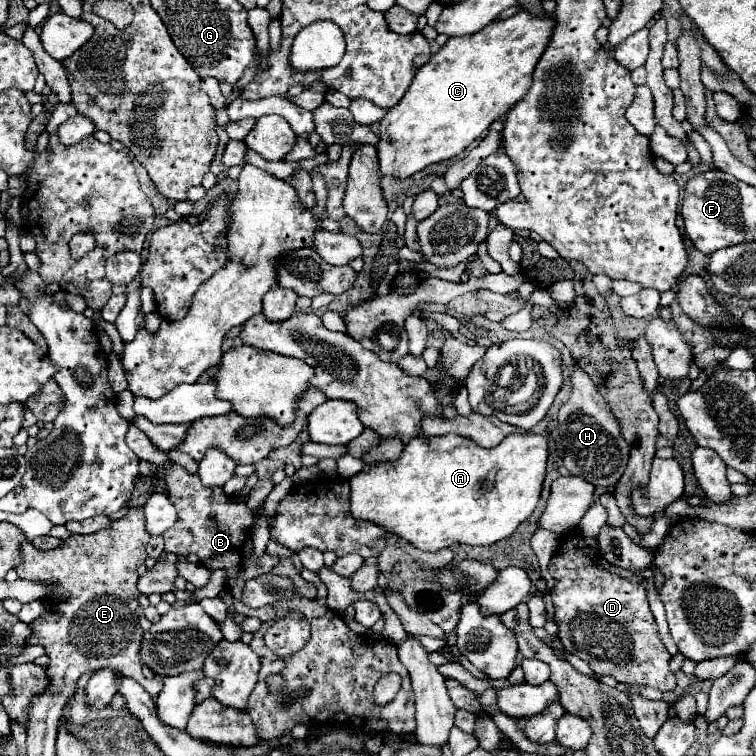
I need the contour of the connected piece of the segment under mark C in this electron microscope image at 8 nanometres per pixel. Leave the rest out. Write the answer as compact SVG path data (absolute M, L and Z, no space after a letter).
M521 10L519 14L507 20L491 22L489 26L471 36L449 38L447 44L437 54L433 54L425 66L417 70L401 102L391 108L379 122L377 156L381 174L405 180L435 162L443 162L461 154L473 140L477 140L489 128L493 120L503 116L519 98L523 98L523 94L527 94L531 86L533 68L541 58L543 50L547 48L553 24L553 18L531 16L527 10Z

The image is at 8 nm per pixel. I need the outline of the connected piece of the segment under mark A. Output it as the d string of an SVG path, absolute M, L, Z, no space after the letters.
M457 434L413 438L397 460L375 462L369 470L351 476L351 514L369 520L387 532L397 534L419 550L435 552L451 544L487 546L515 532L515 528L531 516L537 506L547 466L547 440L539 434L509 434L495 448L479 448L475 442Z

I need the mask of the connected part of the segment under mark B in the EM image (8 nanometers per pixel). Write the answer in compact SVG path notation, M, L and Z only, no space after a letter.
M171 464L169 468L169 482L167 482L167 494L171 504L177 508L177 522L171 530L167 530L165 538L165 550L173 552L173 554L197 554L201 564L207 566L209 570L215 568L227 568L227 586L235 598L235 608L239 614L243 616L257 616L263 622L275 620L275 610L273 606L263 606L263 608L249 608L241 602L241 594L243 594L243 586L247 580L259 578L261 574L271 574L275 572L277 576L289 576L293 580L293 584L303 590L303 598L313 600L317 594L317 588L309 582L305 582L299 572L295 570L293 562L289 558L277 558L277 556L269 556L263 554L261 558L257 558L253 554L253 542L251 542L251 518L253 512L247 510L245 504L235 504L229 496L225 496L223 490L211 490L205 488L199 482L199 476L191 476L187 474L185 468L181 468L179 464Z

